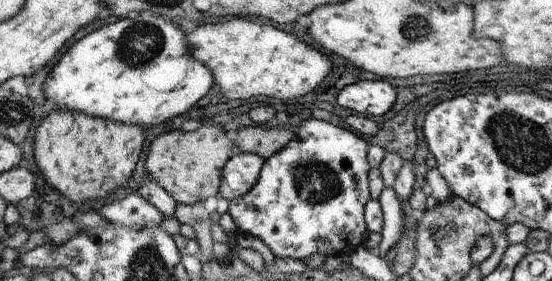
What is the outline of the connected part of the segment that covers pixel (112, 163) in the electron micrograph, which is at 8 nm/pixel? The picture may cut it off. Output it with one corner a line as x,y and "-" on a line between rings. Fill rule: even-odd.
55,107
36,130
33,160
45,182
69,202
101,200
131,178
139,154
143,152
143,129

